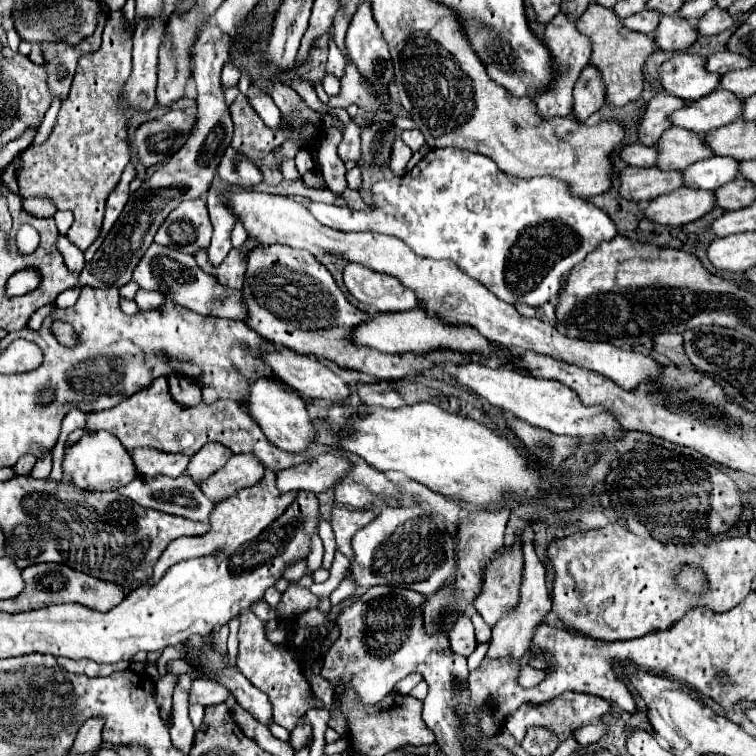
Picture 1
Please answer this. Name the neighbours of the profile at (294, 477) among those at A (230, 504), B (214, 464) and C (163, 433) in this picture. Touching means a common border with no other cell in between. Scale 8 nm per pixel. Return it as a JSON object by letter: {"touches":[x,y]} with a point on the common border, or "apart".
{"A":{"touches":[279,489]},"B":"apart","C":{"touches":[307,460]}}

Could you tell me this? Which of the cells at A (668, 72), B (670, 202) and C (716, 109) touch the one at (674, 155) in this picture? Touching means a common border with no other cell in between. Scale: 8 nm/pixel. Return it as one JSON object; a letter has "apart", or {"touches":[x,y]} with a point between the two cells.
{"A":"apart","B":"apart","C":{"touches":[687,129]}}

